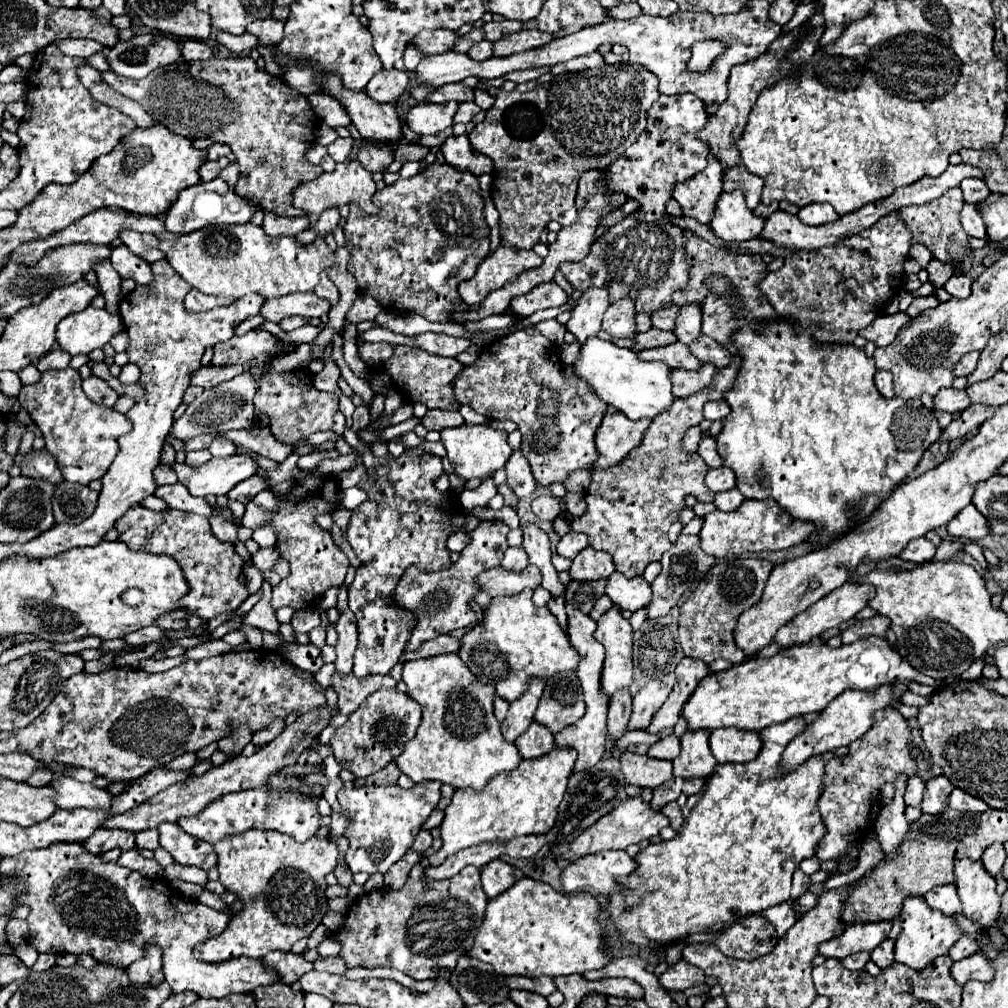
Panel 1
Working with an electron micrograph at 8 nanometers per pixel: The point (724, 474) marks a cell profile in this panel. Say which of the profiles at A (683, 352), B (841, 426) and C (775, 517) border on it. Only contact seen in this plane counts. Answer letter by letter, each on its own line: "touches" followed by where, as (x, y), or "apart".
A: apart
B: touches (733, 472)
C: apart

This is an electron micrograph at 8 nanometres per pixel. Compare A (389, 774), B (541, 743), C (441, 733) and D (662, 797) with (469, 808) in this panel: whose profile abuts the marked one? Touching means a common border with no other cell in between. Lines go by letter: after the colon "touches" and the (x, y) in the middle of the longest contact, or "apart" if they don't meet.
A: apart
B: touches (540, 756)
C: touches (490, 779)
D: apart

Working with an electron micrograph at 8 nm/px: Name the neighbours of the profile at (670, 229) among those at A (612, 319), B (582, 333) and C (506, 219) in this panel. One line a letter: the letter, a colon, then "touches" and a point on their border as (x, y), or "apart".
A: touches (628, 299)
B: touches (600, 287)
C: touches (637, 137)

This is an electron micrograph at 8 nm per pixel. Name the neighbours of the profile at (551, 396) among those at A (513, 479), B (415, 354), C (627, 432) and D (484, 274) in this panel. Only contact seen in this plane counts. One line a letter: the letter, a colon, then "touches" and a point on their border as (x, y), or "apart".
A: touches (529, 466)
B: touches (453, 387)
C: touches (595, 433)
D: apart

